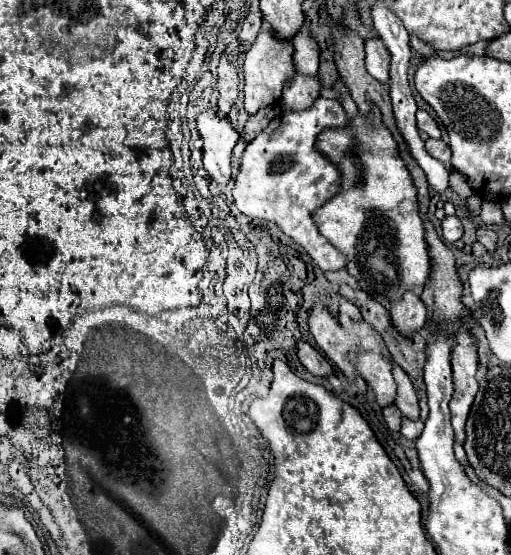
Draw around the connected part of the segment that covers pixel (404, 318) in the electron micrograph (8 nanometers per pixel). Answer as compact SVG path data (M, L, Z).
M408 291L402 295L400 301L392 301L390 315L396 329L402 335L410 335L426 323L426 305L420 299L418 291Z

